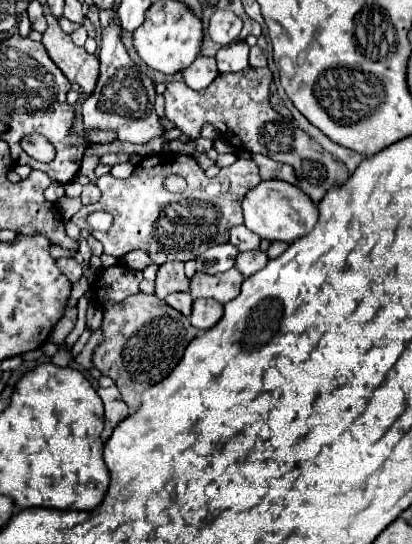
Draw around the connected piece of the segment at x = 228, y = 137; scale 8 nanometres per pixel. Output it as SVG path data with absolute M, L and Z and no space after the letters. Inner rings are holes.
M244 68L234 74L218 74L204 90L192 90L186 82L170 82L164 92L166 118L188 138L200 138L204 124L212 124L224 142L236 150L250 154L260 152L272 160L290 164L296 172L298 186L318 204L332 186L348 180L348 170L330 152L322 150L304 130L296 128L290 118L276 114L268 102L268 88L272 84L270 68Z

